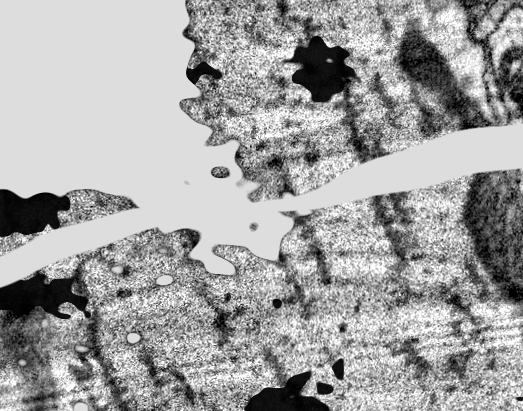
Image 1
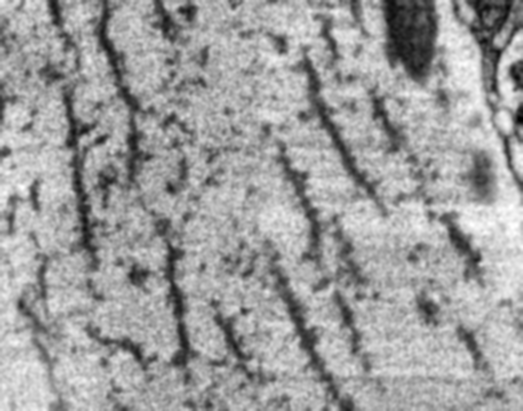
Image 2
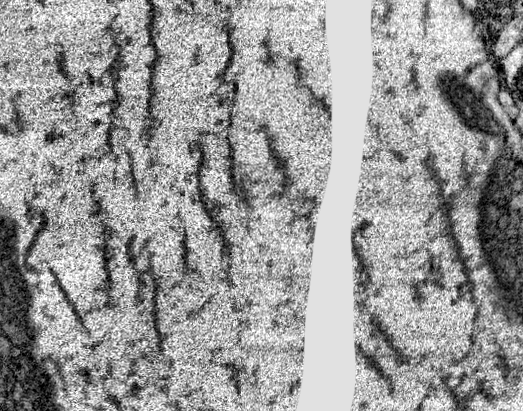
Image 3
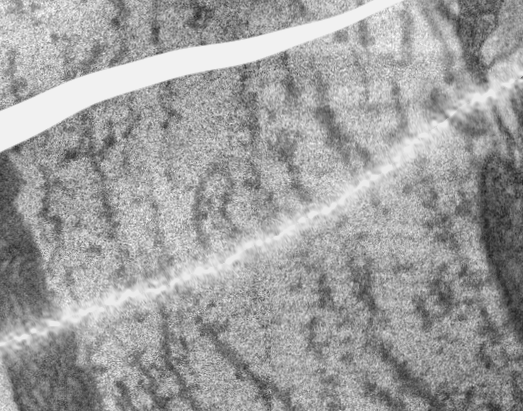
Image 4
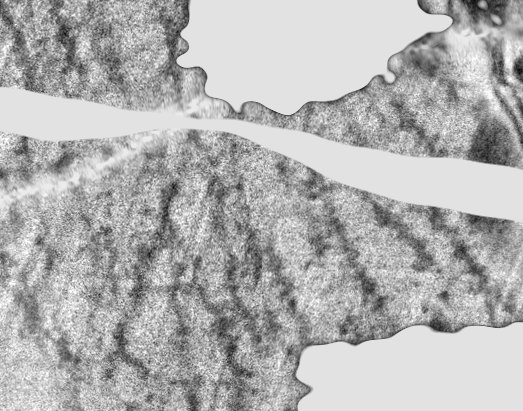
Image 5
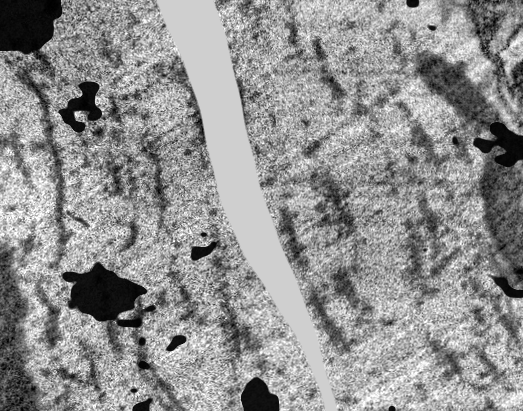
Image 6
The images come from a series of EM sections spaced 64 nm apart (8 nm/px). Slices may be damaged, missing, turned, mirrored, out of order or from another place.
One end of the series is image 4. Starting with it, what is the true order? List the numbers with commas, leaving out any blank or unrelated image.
4, 3, 6, 1, 5, 2

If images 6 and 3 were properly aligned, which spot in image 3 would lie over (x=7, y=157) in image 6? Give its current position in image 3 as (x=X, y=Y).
(x=8, y=152)

